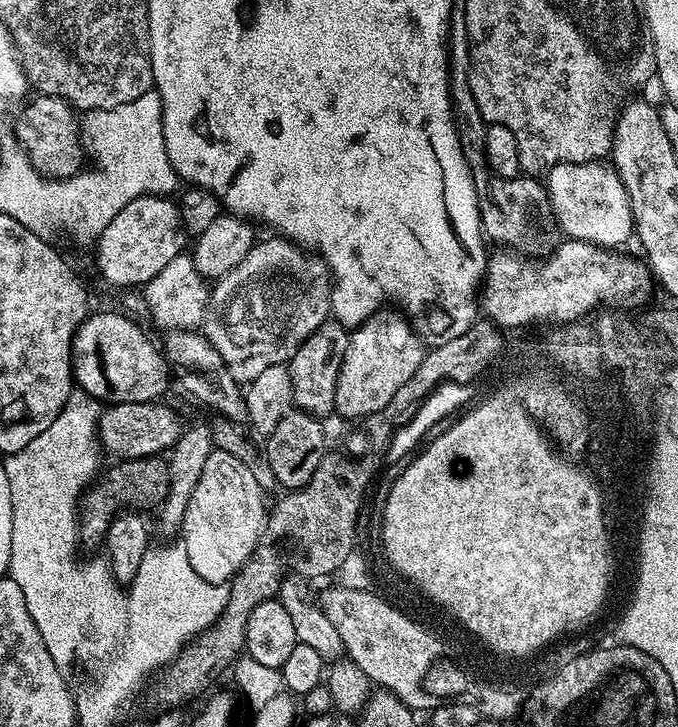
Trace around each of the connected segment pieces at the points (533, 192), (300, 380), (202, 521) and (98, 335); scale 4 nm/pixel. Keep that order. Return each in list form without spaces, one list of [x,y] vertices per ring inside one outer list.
[[[480,172],[480,186],[476,189],[476,201],[480,204],[480,227],[487,239],[515,250],[520,254],[528,254],[532,247],[540,248],[544,244],[544,231],[547,220],[550,220],[548,190],[539,179],[528,174],[521,174],[501,180],[492,178],[489,183],[484,180],[484,172]]]
[[[329,318],[322,326],[318,326],[318,330],[314,330],[314,334],[305,338],[302,346],[298,346],[286,364],[290,374],[293,405],[321,422],[327,421],[327,416],[336,412],[338,376],[342,370],[342,360],[346,358],[349,335],[345,325],[335,318]]]
[[[215,450],[209,454],[206,466],[202,469],[202,476],[194,486],[193,494],[190,495],[182,523],[182,531],[184,530],[182,547],[186,550],[186,558],[194,574],[198,574],[203,581],[211,584],[225,585],[255,555],[265,531],[264,496],[266,496],[265,489],[258,486],[252,471],[242,462],[238,462],[234,454]]]
[[[93,311],[80,324],[72,343],[72,375],[75,387],[109,404],[159,401],[168,388],[169,361],[163,351],[144,337],[132,320],[116,312]]]

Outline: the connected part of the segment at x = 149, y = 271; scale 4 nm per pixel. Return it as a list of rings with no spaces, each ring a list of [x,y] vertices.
[[[143,196],[134,198],[130,206],[122,206],[118,214],[102,230],[94,245],[96,268],[108,284],[116,288],[139,289],[149,284],[154,274],[159,274],[170,258],[185,251],[184,225],[180,223],[180,209],[175,199],[167,196]]]

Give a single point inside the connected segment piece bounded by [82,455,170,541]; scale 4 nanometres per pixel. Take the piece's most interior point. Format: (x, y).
(143, 483)

